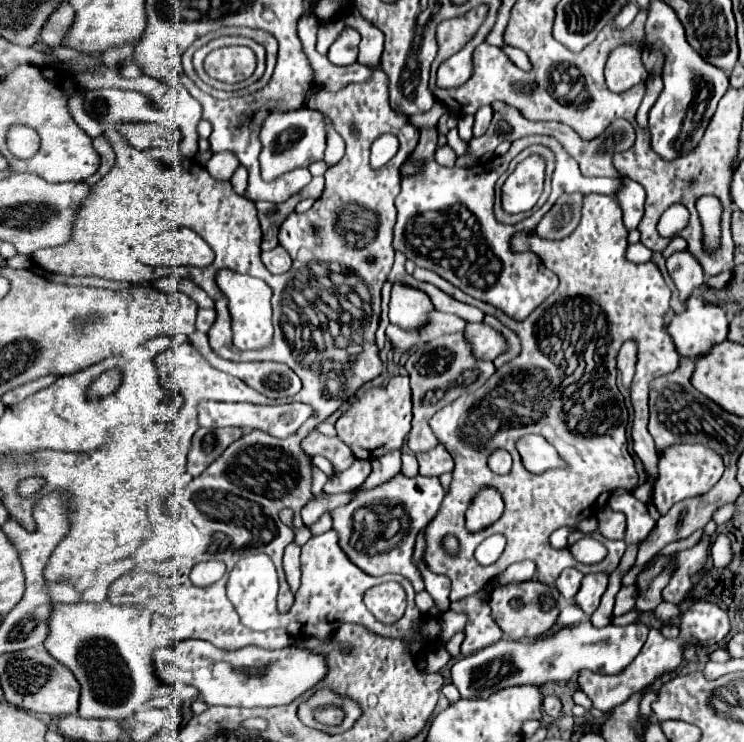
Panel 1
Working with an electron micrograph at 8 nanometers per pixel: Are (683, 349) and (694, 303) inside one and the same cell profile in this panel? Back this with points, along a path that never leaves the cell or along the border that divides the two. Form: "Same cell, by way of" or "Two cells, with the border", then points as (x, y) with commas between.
Same cell, by way of (695, 326)

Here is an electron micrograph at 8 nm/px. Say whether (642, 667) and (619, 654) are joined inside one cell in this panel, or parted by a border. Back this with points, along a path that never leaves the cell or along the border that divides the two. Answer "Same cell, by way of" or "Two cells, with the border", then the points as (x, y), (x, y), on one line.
Two cells, with the border (575, 679), (585, 670), (599, 674), (616, 674), (624, 671), (632, 661), (635, 661), (638, 653), (642, 650), (649, 635), (649, 628)

